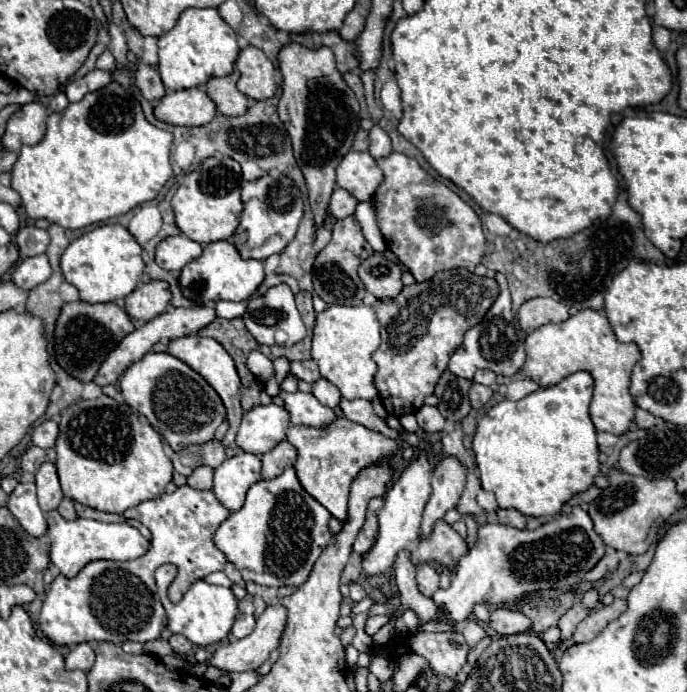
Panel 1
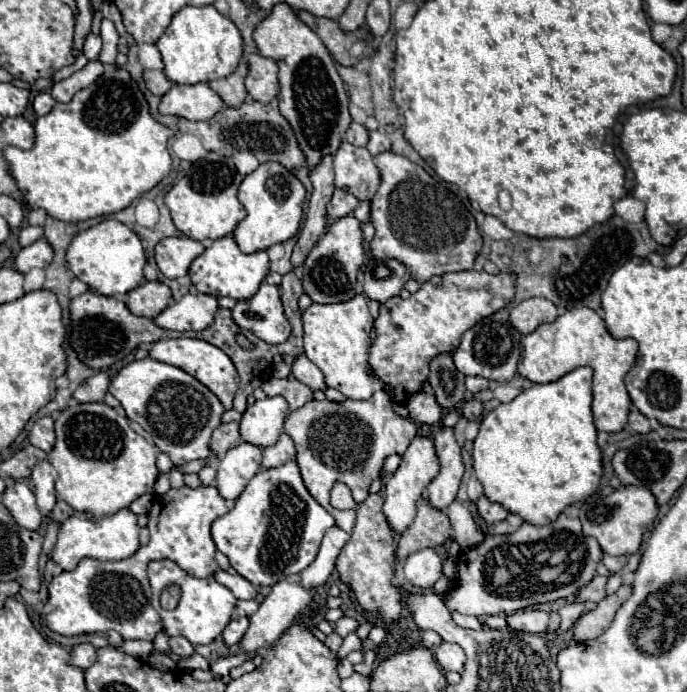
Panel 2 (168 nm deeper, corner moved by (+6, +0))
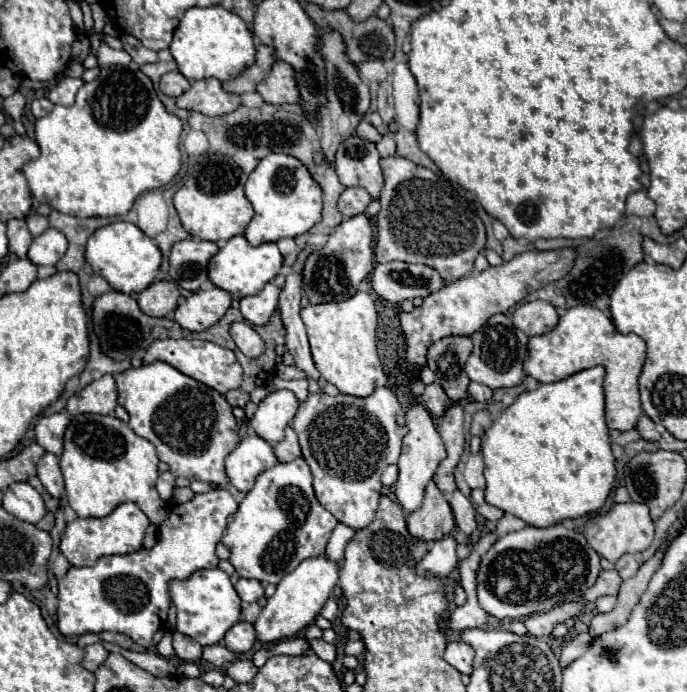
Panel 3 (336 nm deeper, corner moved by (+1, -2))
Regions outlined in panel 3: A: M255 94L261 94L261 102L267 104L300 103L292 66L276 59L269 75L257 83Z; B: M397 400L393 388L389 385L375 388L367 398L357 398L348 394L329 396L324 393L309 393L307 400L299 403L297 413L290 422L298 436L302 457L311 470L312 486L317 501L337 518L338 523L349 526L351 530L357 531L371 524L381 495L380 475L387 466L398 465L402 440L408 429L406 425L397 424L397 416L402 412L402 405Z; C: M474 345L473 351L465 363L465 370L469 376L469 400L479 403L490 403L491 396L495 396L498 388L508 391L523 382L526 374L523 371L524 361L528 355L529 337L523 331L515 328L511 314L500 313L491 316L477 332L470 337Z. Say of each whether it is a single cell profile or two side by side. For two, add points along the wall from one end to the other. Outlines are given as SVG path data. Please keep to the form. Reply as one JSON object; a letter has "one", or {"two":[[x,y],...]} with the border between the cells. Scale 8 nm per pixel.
{"A":"one","B":"one","C":{"two":[[470,381],[484,383],[495,392]]}}

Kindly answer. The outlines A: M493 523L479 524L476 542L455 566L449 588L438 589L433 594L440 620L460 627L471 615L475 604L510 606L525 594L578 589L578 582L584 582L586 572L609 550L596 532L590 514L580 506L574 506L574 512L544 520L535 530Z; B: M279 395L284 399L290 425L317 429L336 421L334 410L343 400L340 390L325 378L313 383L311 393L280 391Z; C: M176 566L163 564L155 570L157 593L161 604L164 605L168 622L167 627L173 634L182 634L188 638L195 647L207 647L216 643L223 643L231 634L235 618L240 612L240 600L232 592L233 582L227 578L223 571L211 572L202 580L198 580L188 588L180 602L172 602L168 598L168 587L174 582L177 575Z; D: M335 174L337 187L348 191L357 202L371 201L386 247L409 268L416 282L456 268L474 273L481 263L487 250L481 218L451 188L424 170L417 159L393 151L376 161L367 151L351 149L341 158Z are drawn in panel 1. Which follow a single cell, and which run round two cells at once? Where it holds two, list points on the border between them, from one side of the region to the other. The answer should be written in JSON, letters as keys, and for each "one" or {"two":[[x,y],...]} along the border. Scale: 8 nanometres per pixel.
{"A":"one","B":{"two":[[310,393],[323,405],[333,410]]},"C":{"two":[[202,579],[207,583],[230,588]]},"D":{"two":[[377,161],[377,166],[382,172],[382,181],[375,190],[371,200]]}}

